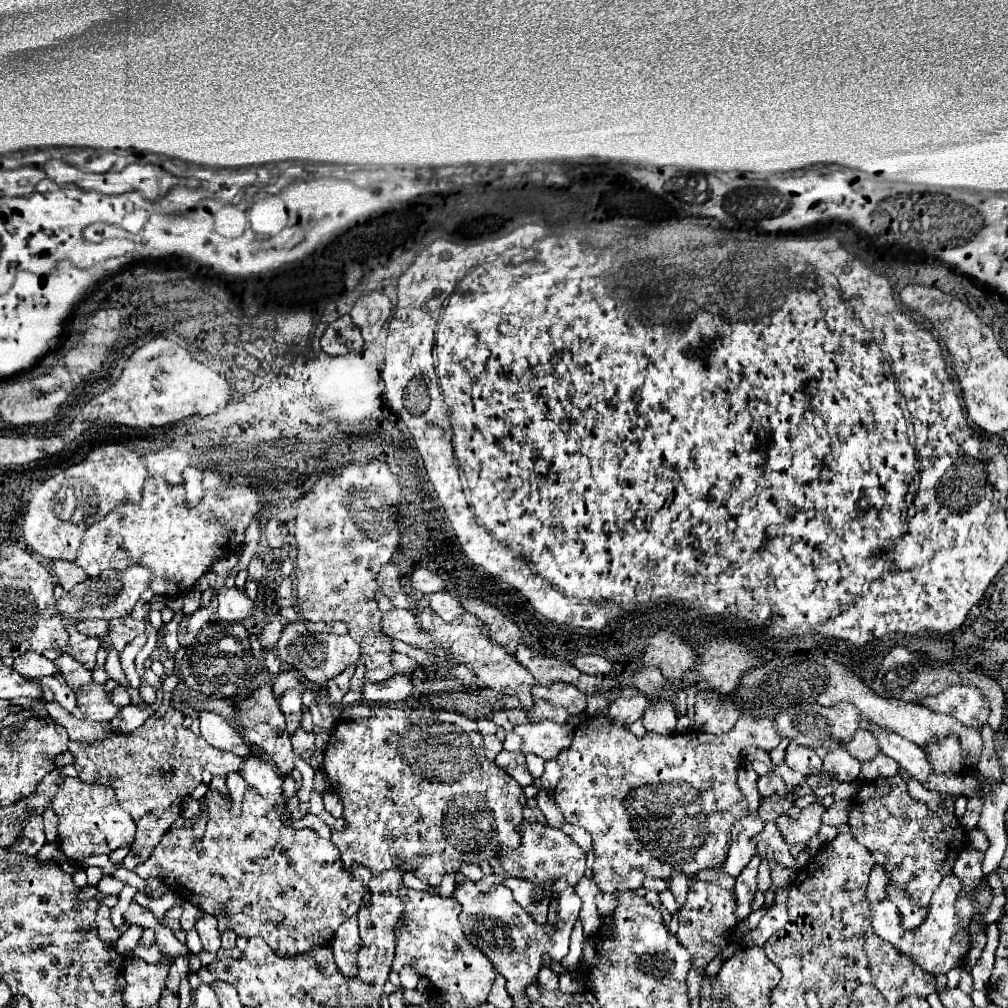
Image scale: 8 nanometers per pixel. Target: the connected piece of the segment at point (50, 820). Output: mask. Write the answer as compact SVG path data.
M48 803L45 812L43 814L44 832L46 836L46 841L49 843L55 842L57 840L57 822L58 818L54 809L52 808L52 803Z

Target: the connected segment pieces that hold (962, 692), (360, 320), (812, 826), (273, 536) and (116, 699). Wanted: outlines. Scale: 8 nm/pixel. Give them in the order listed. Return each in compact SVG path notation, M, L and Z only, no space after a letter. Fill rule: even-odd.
M954 684L942 690L936 696L920 698L920 704L926 706L932 712L954 716L964 726L982 730L982 726L988 722L990 704L982 690L978 686L962 686Z
M372 292L368 296L362 296L356 306L352 308L350 316L356 322L356 326L362 330L362 336L366 342L374 340L384 324L388 322L392 312L392 302L382 292Z
M816 802L816 804L810 804L810 806L806 806L802 812L800 812L800 816L798 816L798 820L790 820L786 814L784 816L780 816L778 820L776 820L776 826L780 828L780 832L782 832L782 838L786 840L786 842L800 842L800 844L804 844L804 846L808 846L810 844L810 838L820 830L820 826L822 826L822 814L824 814L824 806L820 804L820 802Z
M270 520L270 522L266 524L266 528L264 528L264 536L266 536L268 544L274 546L274 548L282 546L282 542L284 542L284 538L282 538L282 528L280 528L280 524L278 524L276 520Z
M118 686L118 688L114 688L112 692L110 692L110 700L112 700L112 704L116 704L116 706L128 706L130 704L130 694L128 694L128 690L126 688L122 688L122 686Z

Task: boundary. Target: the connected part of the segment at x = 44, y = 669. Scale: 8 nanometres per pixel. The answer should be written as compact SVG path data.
M28 652L20 658L14 660L14 670L18 670L20 674L28 676L28 678L40 678L40 676L56 676L60 674L60 670L56 668L56 664L48 658L44 658L38 652Z

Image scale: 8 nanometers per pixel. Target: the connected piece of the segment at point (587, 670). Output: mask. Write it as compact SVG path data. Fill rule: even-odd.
M580 656L574 666L584 674L610 674L614 670L614 662L602 656Z

